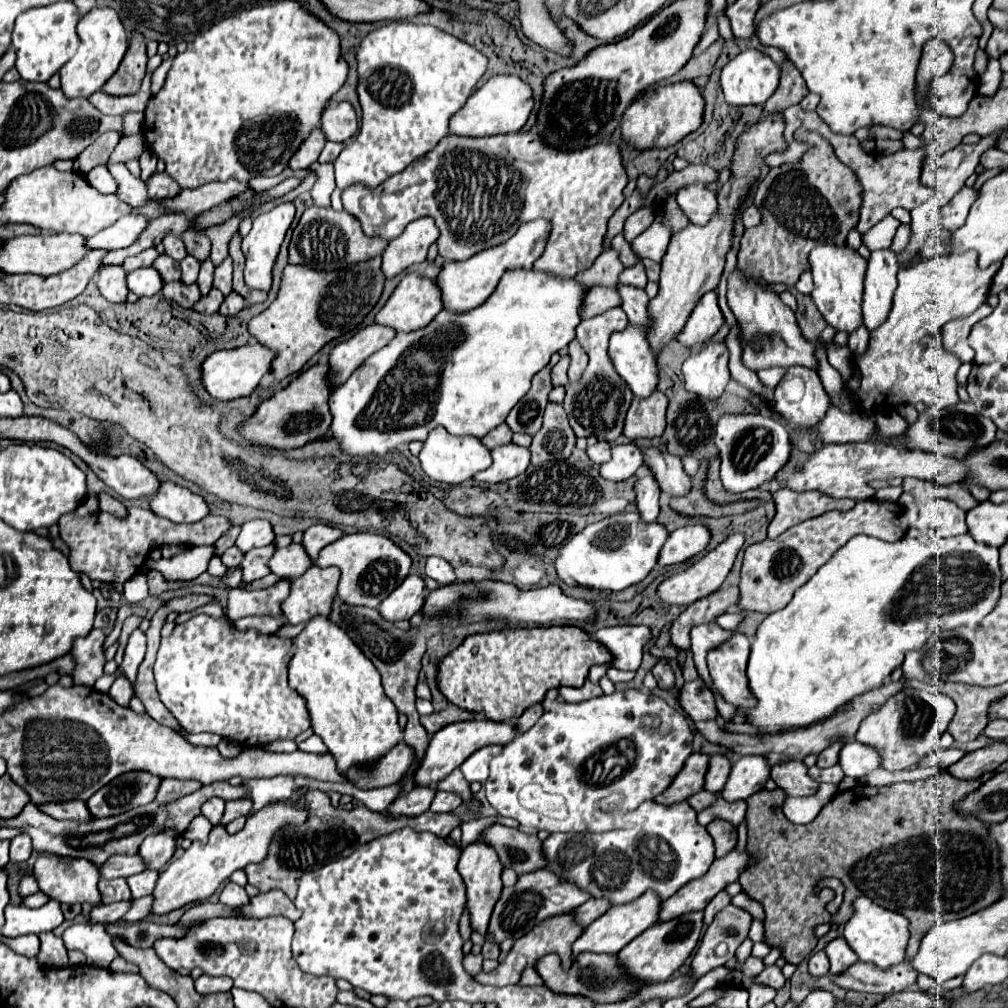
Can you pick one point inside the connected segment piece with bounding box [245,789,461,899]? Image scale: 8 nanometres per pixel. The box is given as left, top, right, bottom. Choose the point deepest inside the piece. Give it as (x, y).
(329, 834)

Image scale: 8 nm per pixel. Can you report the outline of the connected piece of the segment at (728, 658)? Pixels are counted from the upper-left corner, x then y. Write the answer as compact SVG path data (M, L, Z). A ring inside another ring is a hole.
M739 631L707 655L707 667L715 689L737 709L751 709L751 705L755 705L751 689L747 687L747 659L749 639Z

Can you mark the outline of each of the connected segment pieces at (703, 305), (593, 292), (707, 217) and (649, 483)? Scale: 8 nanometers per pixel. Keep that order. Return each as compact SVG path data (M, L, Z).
M715 291L705 293L701 301L695 305L685 329L679 333L677 341L691 347L691 345L703 345L709 337L715 335L725 323L725 317L717 305Z
M591 287L585 293L579 313L581 313L581 319L587 319L587 317L595 317L611 307L617 307L617 305L619 305L619 295L617 295L615 287Z
M703 183L681 187L677 191L677 203L695 225L707 225L707 221L711 221L719 209L717 195L705 189Z
M645 467L645 475L637 479L635 493L637 493L637 507L639 507L643 521L655 521L659 515L661 489L655 477L651 477L651 469Z

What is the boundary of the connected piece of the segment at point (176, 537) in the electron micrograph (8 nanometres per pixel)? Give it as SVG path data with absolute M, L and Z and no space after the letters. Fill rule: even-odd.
M131 507L127 519L113 517L109 513L95 513L91 517L77 517L75 513L67 513L59 519L61 539L69 545L69 563L77 573L85 573L91 579L99 579L101 583L113 583L121 593L123 583L131 579L139 567L147 561L151 545L213 545L223 533L231 527L229 519L207 515L197 523L171 523L147 509Z

